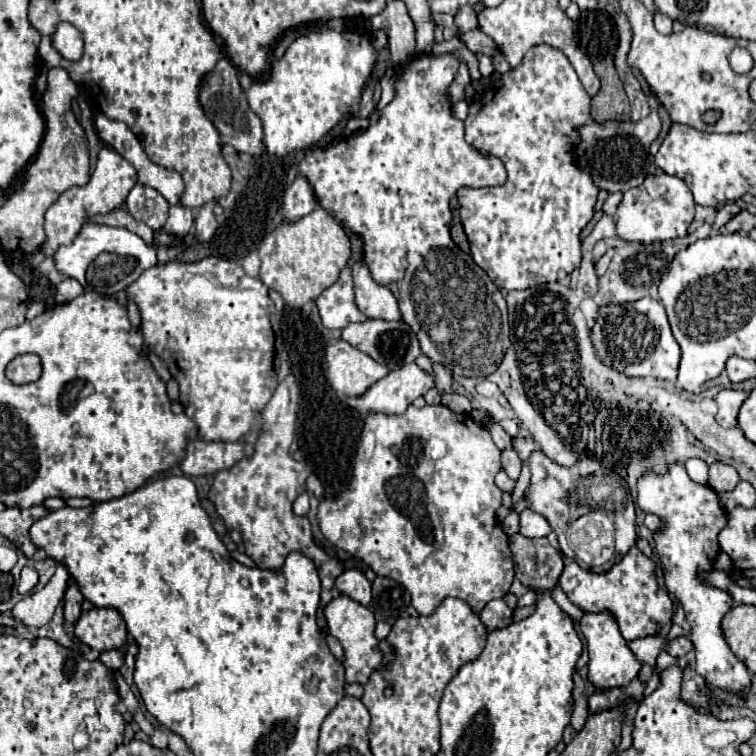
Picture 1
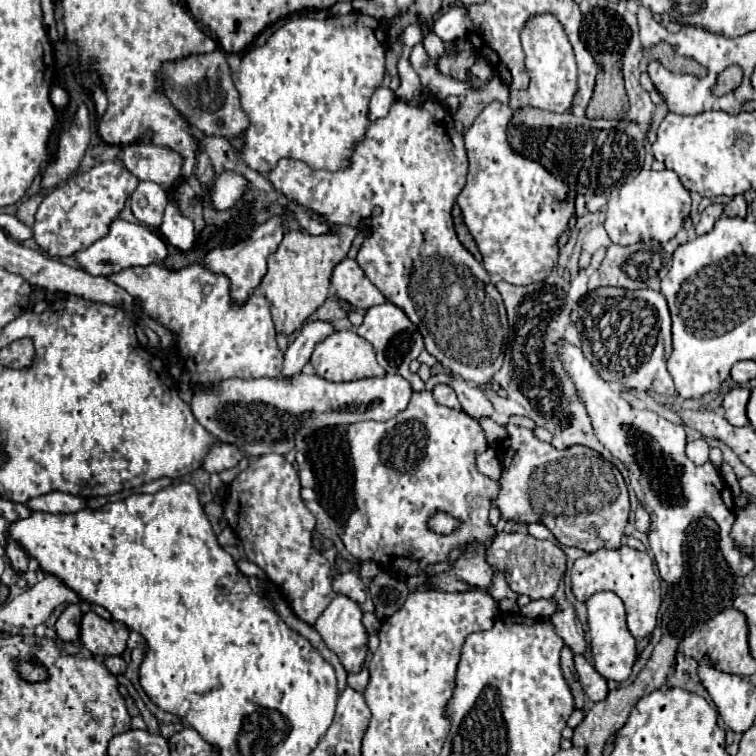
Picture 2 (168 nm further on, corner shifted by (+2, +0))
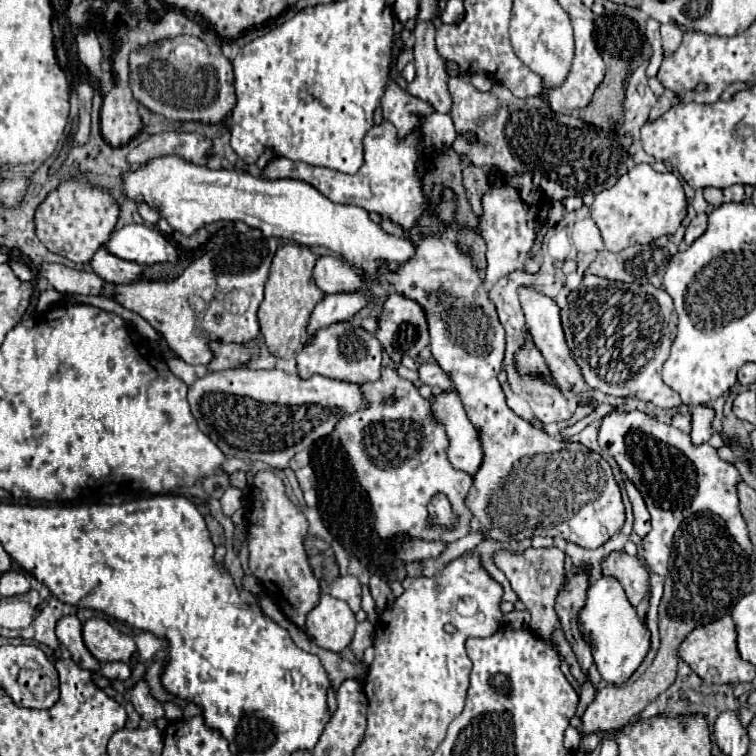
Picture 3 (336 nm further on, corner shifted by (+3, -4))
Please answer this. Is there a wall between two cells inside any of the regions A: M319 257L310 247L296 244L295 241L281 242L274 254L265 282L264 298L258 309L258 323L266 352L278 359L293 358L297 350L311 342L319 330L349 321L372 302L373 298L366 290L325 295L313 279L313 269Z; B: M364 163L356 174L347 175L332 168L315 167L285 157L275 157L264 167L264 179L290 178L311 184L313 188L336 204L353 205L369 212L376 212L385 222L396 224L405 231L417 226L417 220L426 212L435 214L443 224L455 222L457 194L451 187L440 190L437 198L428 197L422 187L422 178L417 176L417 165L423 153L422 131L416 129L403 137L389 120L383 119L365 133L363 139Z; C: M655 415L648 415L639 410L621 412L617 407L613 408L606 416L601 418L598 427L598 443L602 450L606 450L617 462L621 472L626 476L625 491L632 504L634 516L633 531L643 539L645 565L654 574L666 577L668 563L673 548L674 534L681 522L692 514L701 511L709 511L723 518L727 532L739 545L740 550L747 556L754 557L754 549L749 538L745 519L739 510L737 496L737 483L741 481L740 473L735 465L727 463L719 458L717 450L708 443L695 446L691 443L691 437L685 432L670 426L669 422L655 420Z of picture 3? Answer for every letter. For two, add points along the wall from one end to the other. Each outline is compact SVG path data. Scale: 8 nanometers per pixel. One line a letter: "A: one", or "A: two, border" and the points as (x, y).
A: two, border (325, 295), (311, 310), (306, 324), (304, 344)
B: one
C: two, border (626, 481), (631, 482), (638, 491), (649, 514), (651, 526), (643, 538)

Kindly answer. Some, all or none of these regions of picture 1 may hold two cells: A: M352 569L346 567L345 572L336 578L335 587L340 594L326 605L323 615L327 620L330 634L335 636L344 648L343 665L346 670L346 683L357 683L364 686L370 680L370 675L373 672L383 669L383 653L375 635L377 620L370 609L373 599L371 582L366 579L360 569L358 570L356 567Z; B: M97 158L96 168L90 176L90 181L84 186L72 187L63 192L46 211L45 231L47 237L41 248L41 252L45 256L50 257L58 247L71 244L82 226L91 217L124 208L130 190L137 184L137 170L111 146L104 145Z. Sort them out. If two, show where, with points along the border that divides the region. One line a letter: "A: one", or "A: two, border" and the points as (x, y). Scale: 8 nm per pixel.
A: two, border (340, 594), (343, 593), (369, 607)
B: one

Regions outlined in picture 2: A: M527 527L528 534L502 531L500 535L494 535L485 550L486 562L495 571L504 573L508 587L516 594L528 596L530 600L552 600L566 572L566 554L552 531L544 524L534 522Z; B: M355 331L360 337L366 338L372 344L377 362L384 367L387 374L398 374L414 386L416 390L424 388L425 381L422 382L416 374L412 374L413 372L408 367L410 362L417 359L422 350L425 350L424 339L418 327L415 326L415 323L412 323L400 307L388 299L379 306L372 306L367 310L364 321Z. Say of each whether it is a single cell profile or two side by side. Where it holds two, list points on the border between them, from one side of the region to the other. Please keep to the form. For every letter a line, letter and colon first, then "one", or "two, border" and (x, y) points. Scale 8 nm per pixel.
A: two, border (528, 534), (530, 533), (537, 539), (556, 541)
B: one

